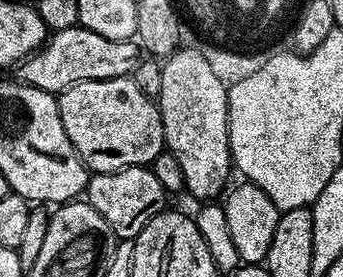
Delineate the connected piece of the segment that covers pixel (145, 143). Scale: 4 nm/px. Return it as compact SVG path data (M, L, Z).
M128 76L94 82L78 82L59 93L58 99L66 138L70 138L70 142L76 147L76 153L82 158L89 173L117 172L130 166L139 168L151 166L158 158L158 154L165 151L163 124L157 101L151 96L142 94L142 90L138 90L138 86Z

